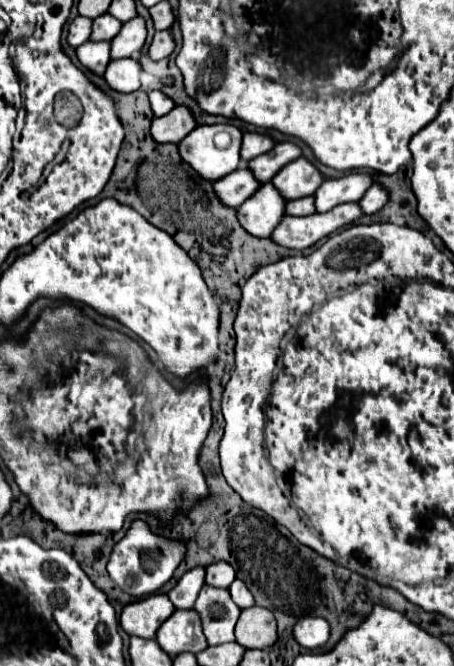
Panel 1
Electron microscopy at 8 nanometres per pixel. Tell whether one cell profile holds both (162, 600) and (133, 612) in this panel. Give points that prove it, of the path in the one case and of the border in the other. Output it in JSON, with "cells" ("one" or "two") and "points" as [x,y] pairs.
{"cells":"one","points":[[147,604]]}

